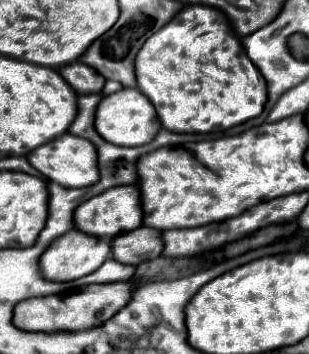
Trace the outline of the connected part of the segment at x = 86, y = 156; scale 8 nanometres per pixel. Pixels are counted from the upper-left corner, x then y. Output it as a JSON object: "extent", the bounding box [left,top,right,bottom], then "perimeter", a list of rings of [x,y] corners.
{"extent":[29,133,99,187],"perimeter":[[[63,133],[61,137],[37,147],[29,153],[29,163],[43,173],[49,181],[55,181],[63,187],[89,187],[99,181],[99,169],[97,169],[97,149],[87,139],[81,139],[71,133]]]}

